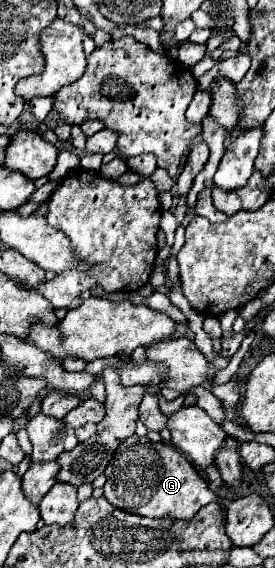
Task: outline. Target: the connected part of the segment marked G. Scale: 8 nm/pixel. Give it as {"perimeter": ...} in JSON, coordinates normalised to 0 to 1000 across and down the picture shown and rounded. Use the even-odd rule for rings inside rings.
{"perimeter":[[[484,766],[455,773],[411,812],[396,812],[389,826],[389,850],[375,854],[382,875],[404,889],[520,907],[520,910],[622,910],[622,914],[687,914],[745,893],[753,886],[782,882],[782,871],[760,864],[753,847],[716,833],[695,812],[629,790],[622,780],[556,780],[535,769]]]}

